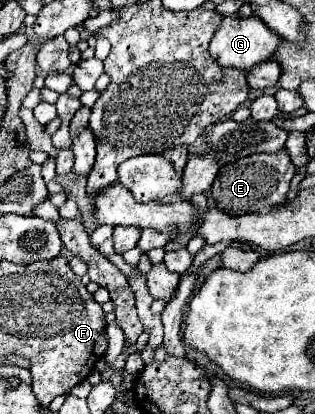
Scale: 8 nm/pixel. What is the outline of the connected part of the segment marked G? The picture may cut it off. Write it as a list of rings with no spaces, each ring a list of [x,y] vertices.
[[[225,16],[221,26],[217,28],[217,34],[213,34],[211,38],[209,52],[219,66],[235,68],[247,74],[253,66],[261,62],[269,62],[275,56],[279,44],[281,44],[281,38],[277,38],[277,34],[273,34],[257,16],[249,16],[249,18]]]

